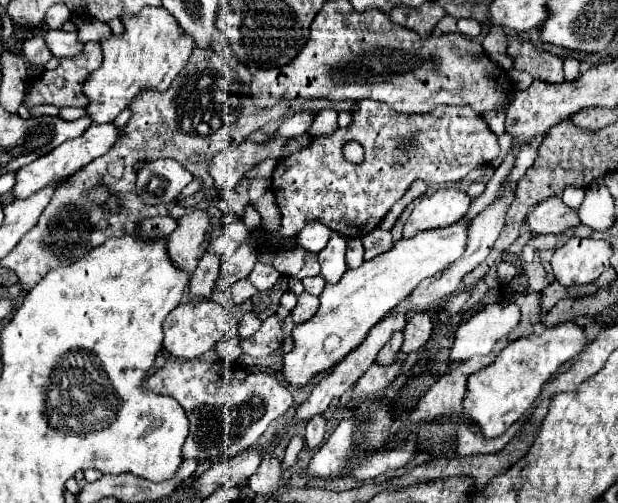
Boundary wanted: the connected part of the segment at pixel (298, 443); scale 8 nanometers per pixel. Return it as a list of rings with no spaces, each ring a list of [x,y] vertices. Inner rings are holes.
[[[293,436],[286,447],[285,456],[281,463],[282,469],[286,470],[287,468],[293,466],[297,463],[298,454],[304,446],[304,439],[300,436]]]

